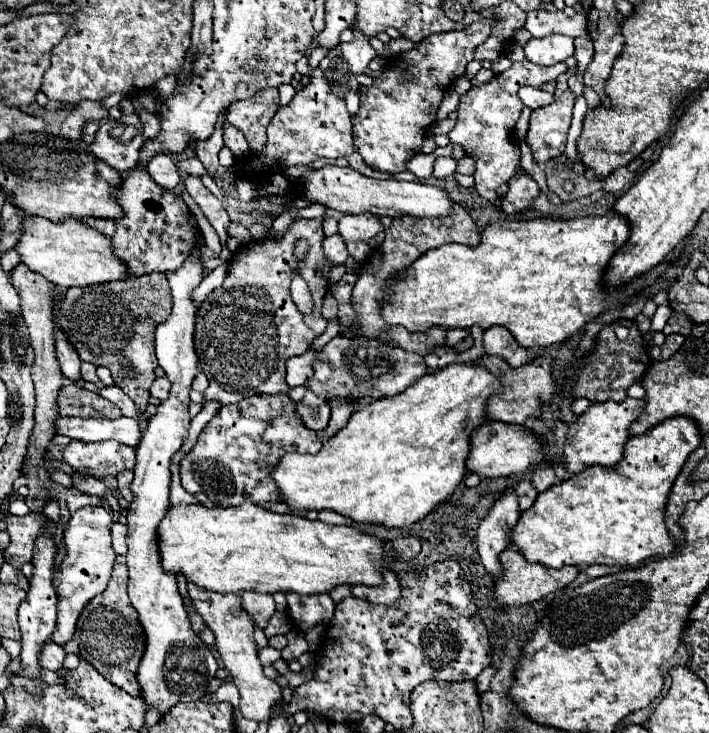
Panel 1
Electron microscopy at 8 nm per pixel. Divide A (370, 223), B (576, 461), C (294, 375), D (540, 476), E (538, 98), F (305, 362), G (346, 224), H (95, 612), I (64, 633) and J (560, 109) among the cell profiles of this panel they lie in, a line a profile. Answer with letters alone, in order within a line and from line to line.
A G
B
C F
D
E
H
I
J

